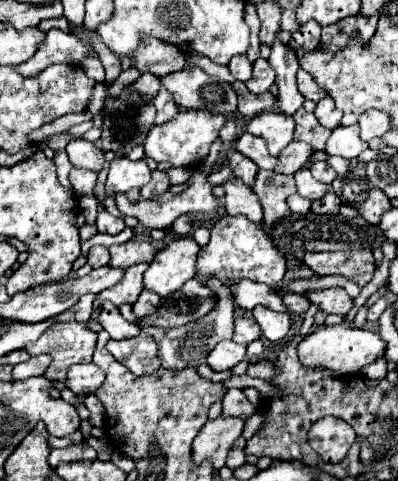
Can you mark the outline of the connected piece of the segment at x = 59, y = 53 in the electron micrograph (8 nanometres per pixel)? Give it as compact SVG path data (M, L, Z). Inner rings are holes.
M48 30L36 54L24 64L18 64L16 70L20 76L32 78L52 64L80 64L88 54L90 46L78 36L62 30Z

